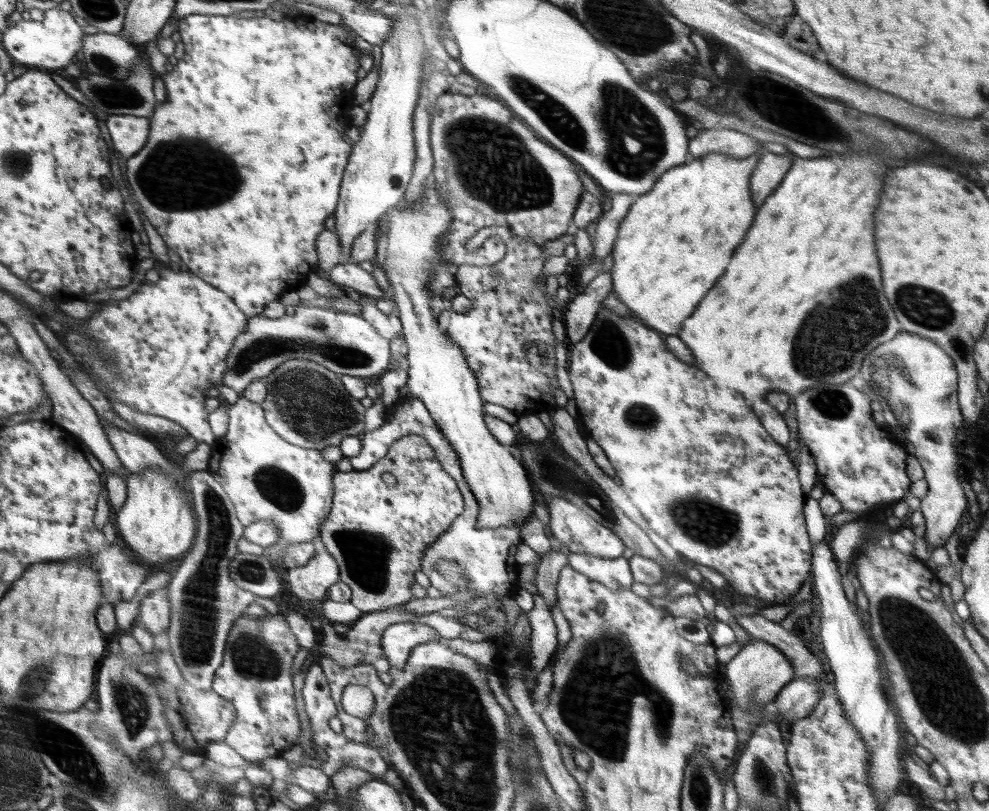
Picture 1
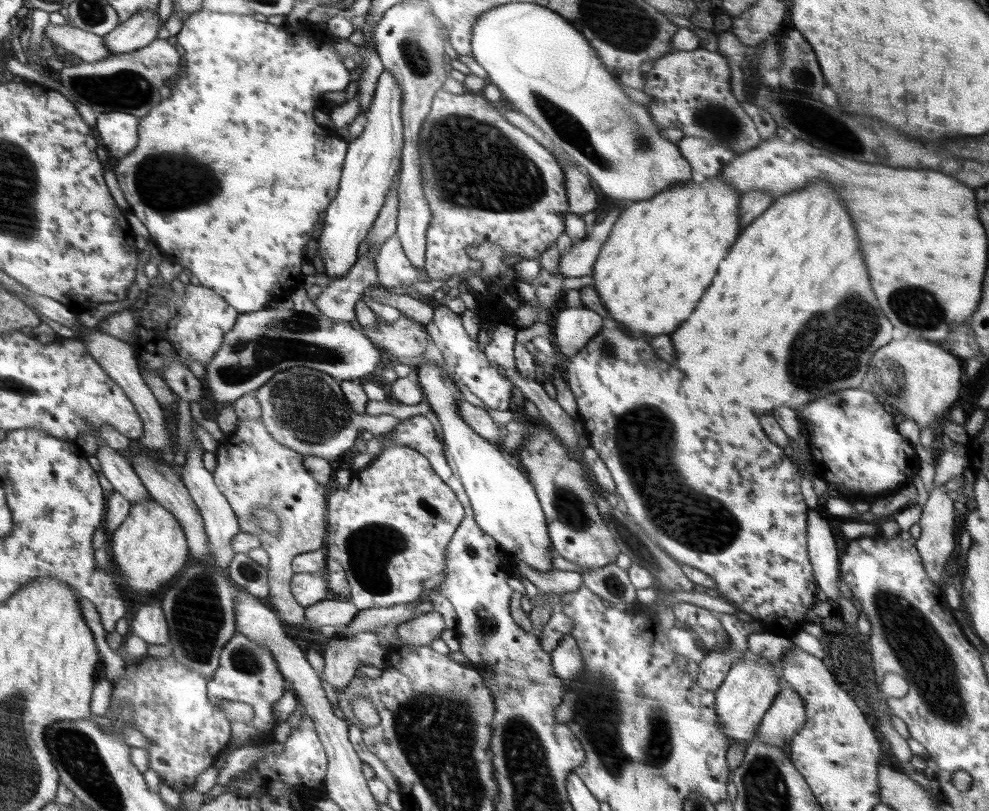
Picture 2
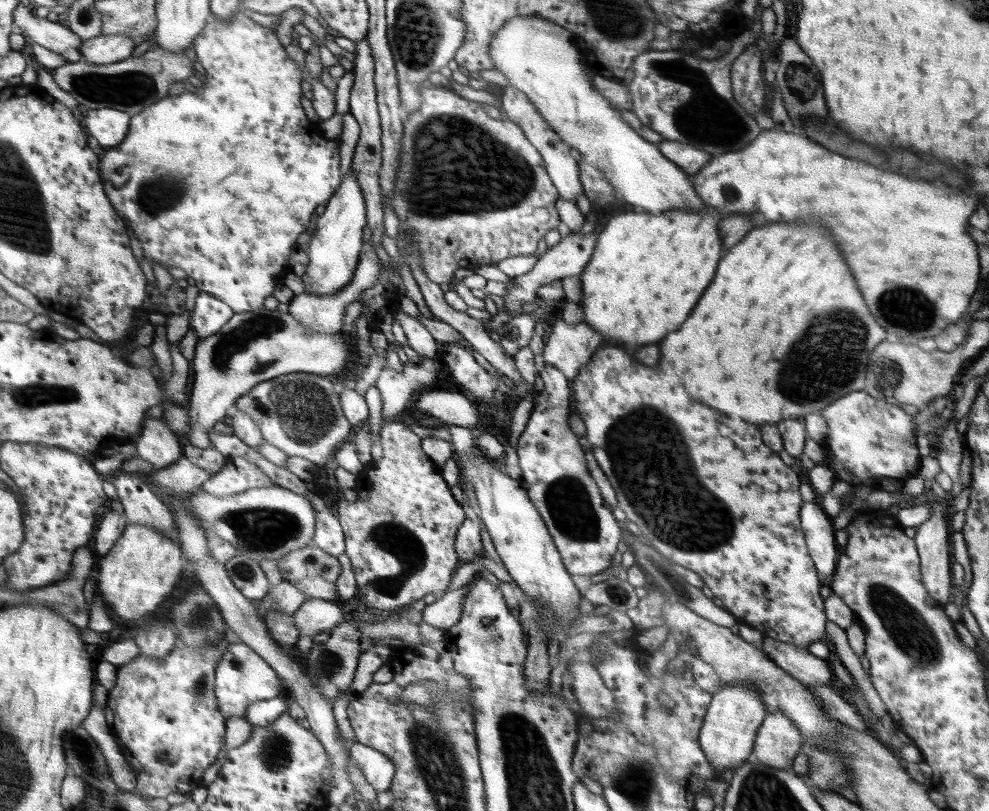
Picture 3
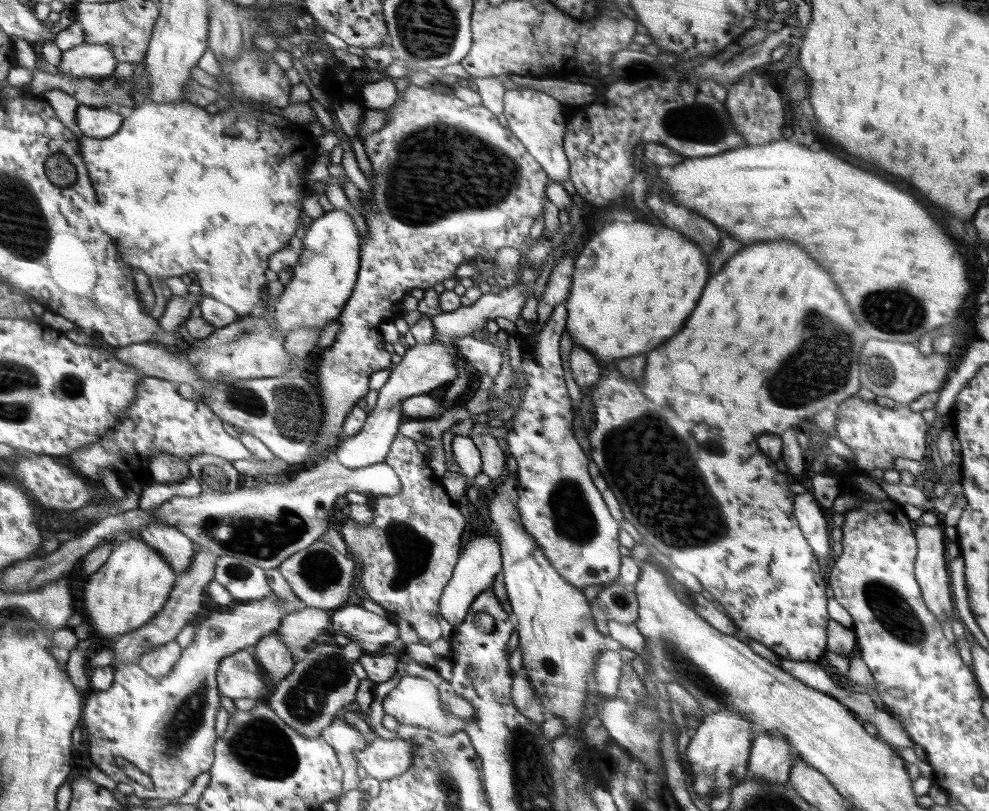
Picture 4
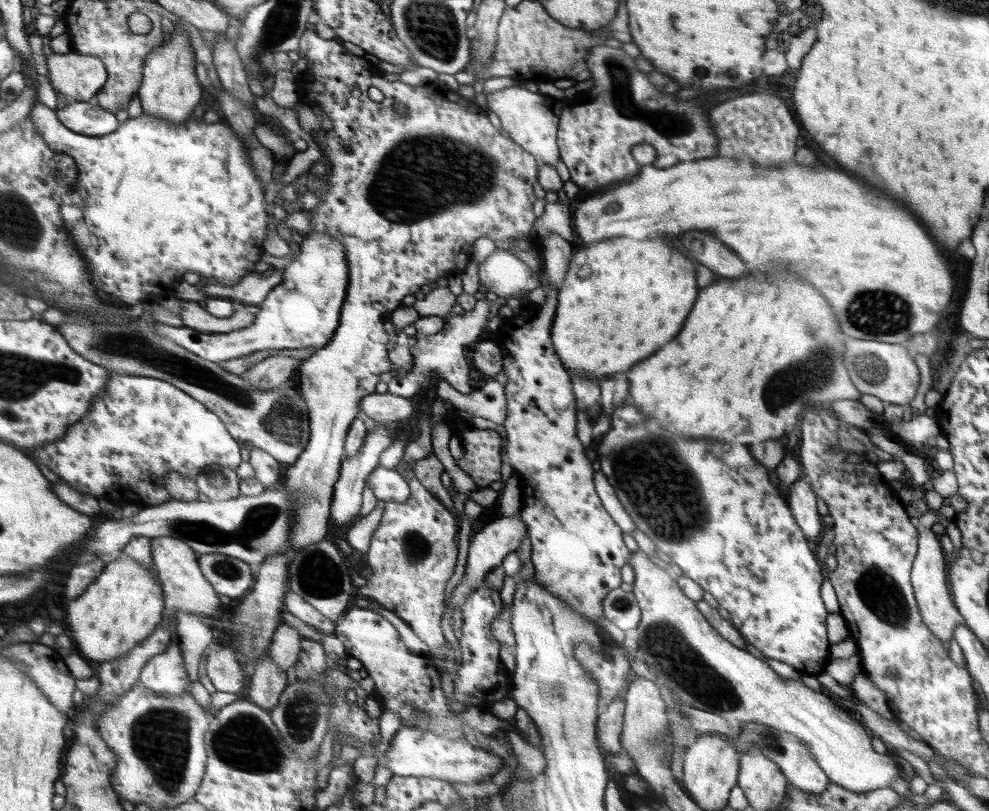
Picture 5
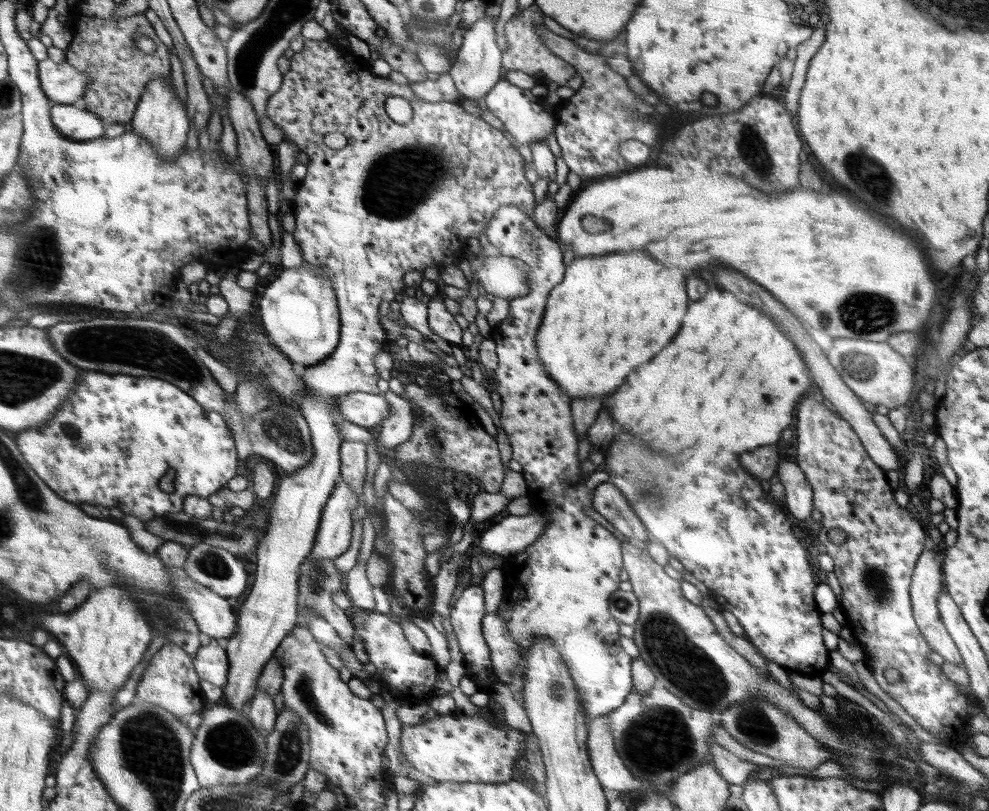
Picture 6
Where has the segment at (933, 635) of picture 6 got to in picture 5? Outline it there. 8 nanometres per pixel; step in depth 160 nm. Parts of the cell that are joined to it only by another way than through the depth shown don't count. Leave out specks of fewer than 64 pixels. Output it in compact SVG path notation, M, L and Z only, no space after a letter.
M920 527L917 554L911 569L911 582L914 588L915 601L920 611L920 617L928 631L941 641L950 641L956 626L966 626L964 618L958 613L953 603L951 592L946 586L946 562L944 551L940 545L940 536L931 529Z

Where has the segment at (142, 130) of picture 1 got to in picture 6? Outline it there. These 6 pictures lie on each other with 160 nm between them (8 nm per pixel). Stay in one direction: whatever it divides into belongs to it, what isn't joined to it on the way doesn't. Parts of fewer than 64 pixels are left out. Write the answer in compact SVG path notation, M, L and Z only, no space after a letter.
M52 104L51 119L56 130L72 141L88 141L103 137L106 127L100 116L76 109L73 105Z

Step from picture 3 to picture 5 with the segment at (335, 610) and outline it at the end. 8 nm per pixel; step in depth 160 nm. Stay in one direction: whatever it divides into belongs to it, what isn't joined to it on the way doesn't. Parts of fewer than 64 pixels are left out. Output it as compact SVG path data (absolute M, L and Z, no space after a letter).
M280 623L269 648L269 655L277 665L287 671L298 660L300 641L305 637L296 630L290 628L286 623Z

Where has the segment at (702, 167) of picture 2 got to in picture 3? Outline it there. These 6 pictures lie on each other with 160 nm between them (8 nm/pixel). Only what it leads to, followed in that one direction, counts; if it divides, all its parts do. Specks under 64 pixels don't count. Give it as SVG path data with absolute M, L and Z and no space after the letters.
M664 139L657 146L668 160L675 162L676 166L682 167L683 170L688 170L688 174L695 175L714 158L713 154L705 150L672 140Z

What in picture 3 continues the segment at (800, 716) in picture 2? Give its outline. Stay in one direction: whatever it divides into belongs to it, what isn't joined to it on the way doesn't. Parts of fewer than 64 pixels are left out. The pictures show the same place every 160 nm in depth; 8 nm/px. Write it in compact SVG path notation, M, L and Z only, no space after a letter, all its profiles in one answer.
M779 710L768 713L755 738L752 757L764 764L786 770L801 750L804 740L791 718Z

